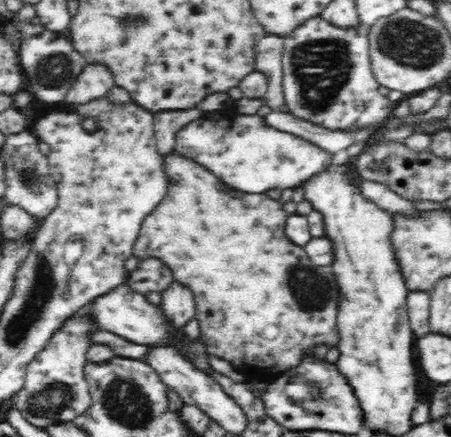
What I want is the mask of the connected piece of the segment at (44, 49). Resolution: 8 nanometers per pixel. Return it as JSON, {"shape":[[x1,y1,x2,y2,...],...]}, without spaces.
{"shape":[[46,29,33,36,20,37,17,42,17,55,34,100,44,106,65,101,66,93,82,70,89,65,74,48,70,39,64,37,62,33]]}

